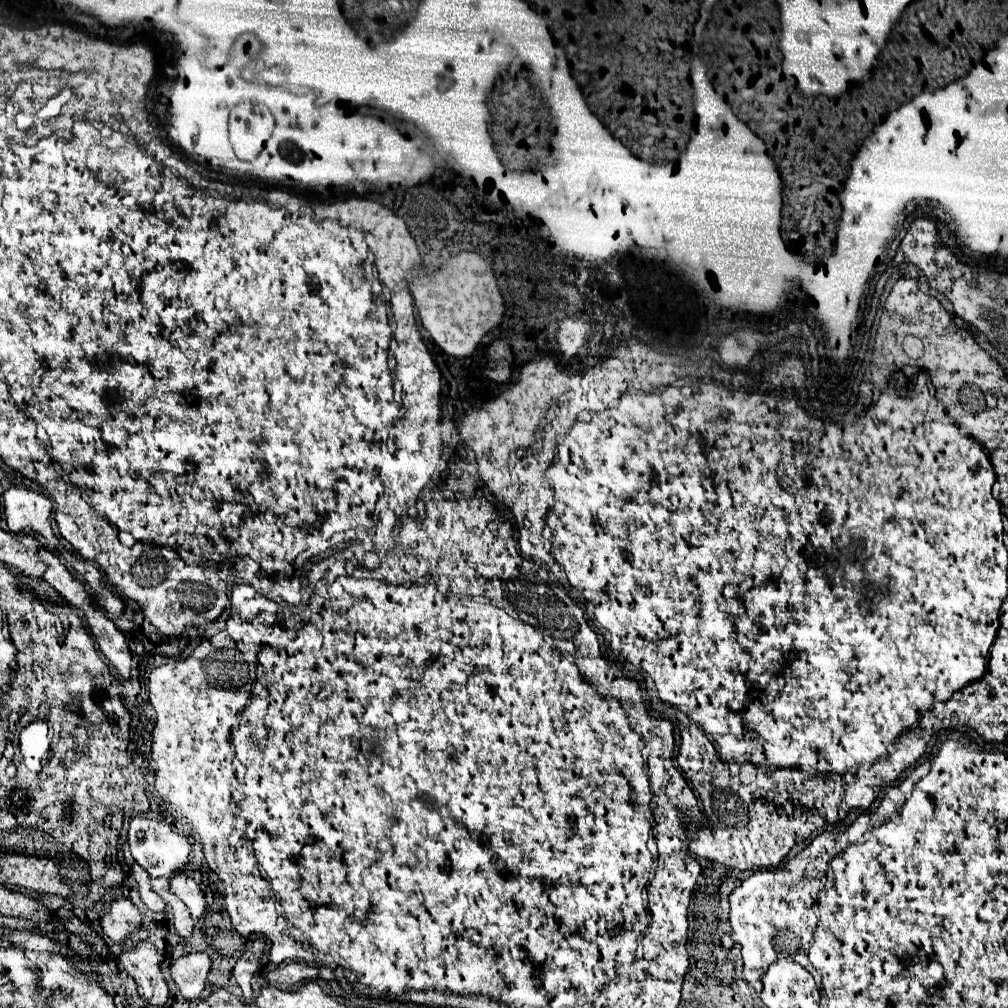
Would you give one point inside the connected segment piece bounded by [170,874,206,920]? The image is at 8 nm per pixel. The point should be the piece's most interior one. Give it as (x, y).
(185, 888)

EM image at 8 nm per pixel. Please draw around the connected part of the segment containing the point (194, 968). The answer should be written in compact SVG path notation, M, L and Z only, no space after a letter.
M194 952L170 966L170 974L178 984L184 998L198 998L206 986L206 976L210 972L210 956L206 952Z

